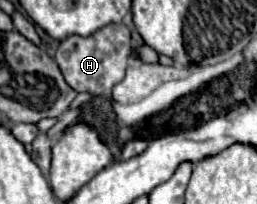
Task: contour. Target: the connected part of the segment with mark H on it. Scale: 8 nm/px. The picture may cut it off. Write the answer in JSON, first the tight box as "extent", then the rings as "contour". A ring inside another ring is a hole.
{"extent":[56,24,132,96],"contour":[[[108,24],[92,36],[68,36],[66,40],[62,40],[56,50],[56,62],[72,90],[76,90],[78,94],[86,92],[92,96],[102,96],[108,94],[112,86],[116,86],[124,78],[128,66],[126,62],[132,50],[130,42],[130,30],[124,24]]]}

